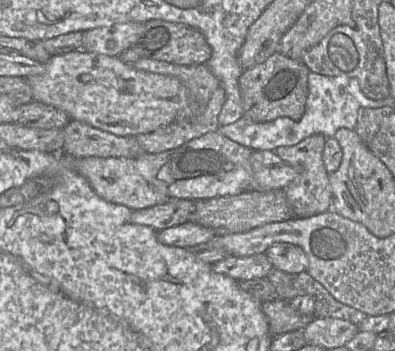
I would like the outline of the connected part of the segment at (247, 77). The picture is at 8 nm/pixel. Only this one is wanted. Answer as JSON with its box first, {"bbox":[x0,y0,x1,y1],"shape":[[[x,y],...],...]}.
{"bbox":[239,52,310,122],"shape":[[[280,52],[266,61],[244,70],[239,78],[239,88],[243,105],[243,117],[253,122],[270,122],[279,117],[299,121],[308,97],[308,76],[310,70],[301,59],[287,57]]]}

